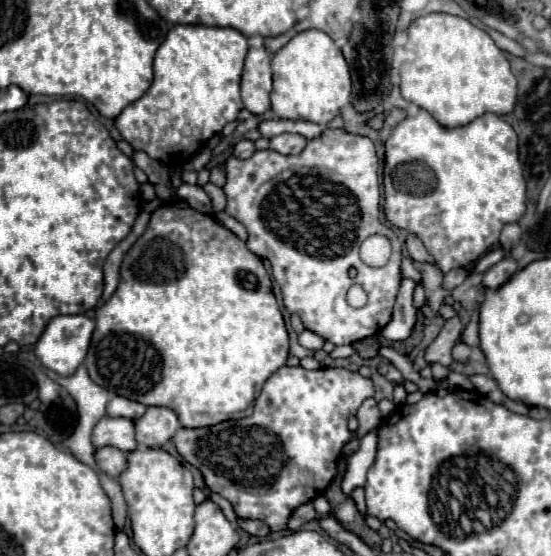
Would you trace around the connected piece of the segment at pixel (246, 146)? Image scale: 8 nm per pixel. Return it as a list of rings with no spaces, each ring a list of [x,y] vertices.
[[[239,141],[235,147],[233,147],[233,155],[235,157],[239,157],[239,159],[249,159],[251,155],[255,153],[255,145],[253,145],[253,141]]]

